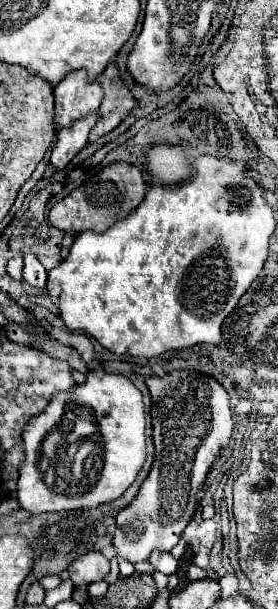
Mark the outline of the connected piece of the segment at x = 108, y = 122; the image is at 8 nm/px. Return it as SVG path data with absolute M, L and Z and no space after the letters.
M111 63L99 77L99 83L103 87L103 101L99 107L99 121L95 123L95 127L91 129L89 141L87 143L95 143L99 137L107 135L109 131L113 131L127 115L129 111L135 107L135 99L131 95L131 91L123 85L123 81L119 79L119 71L115 67L115 63Z

